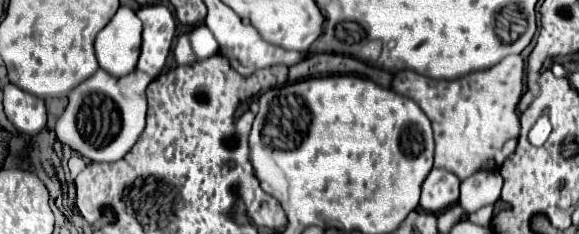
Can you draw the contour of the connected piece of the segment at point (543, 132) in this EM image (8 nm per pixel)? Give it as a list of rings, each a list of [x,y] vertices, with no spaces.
[[[542,115],[542,117],[536,121],[536,125],[532,127],[530,135],[528,135],[530,143],[536,145],[536,147],[544,145],[544,141],[546,141],[548,135],[550,135],[550,129],[552,129],[552,127],[550,127],[550,121],[548,121],[548,115]]]

